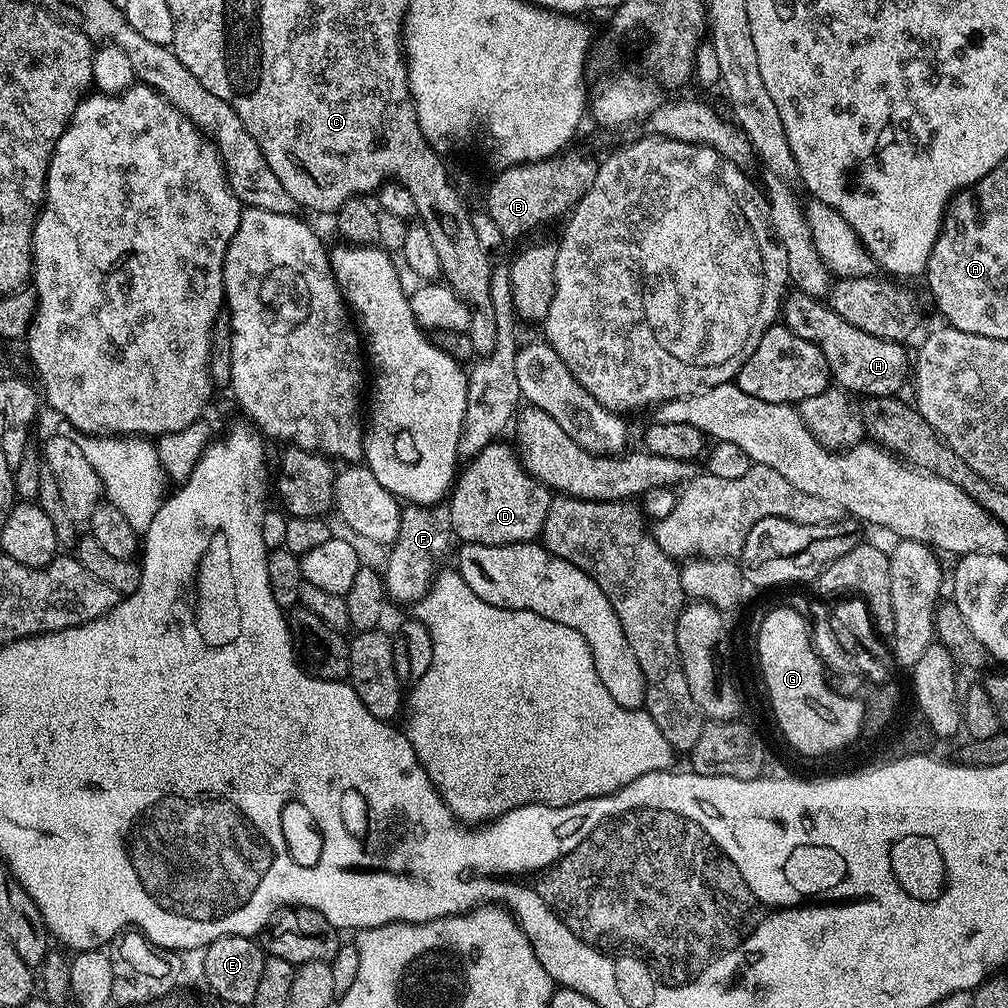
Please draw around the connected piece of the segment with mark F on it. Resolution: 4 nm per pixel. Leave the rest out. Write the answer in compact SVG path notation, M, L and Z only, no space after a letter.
M405 505L400 511L398 538L389 549L386 570L383 569L385 590L391 601L415 604L429 591L441 562L453 540L452 511L449 505Z

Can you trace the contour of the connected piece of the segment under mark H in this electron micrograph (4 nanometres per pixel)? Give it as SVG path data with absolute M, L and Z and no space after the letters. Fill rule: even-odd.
M795 290L787 293L782 305L782 322L798 338L806 338L822 354L828 363L831 379L851 394L861 392L861 397L896 396L903 386L904 379L910 376L910 356L904 353L905 345L895 340L883 340L842 322L838 314L829 308L823 299L808 296Z

